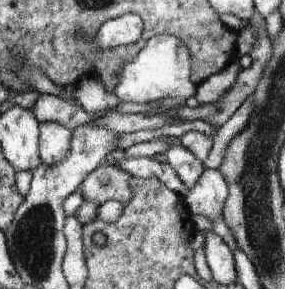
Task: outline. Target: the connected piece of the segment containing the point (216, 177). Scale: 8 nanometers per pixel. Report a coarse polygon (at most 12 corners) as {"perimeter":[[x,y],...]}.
{"perimeter":[[204,169],[184,199],[192,215],[223,218],[228,184]]}

